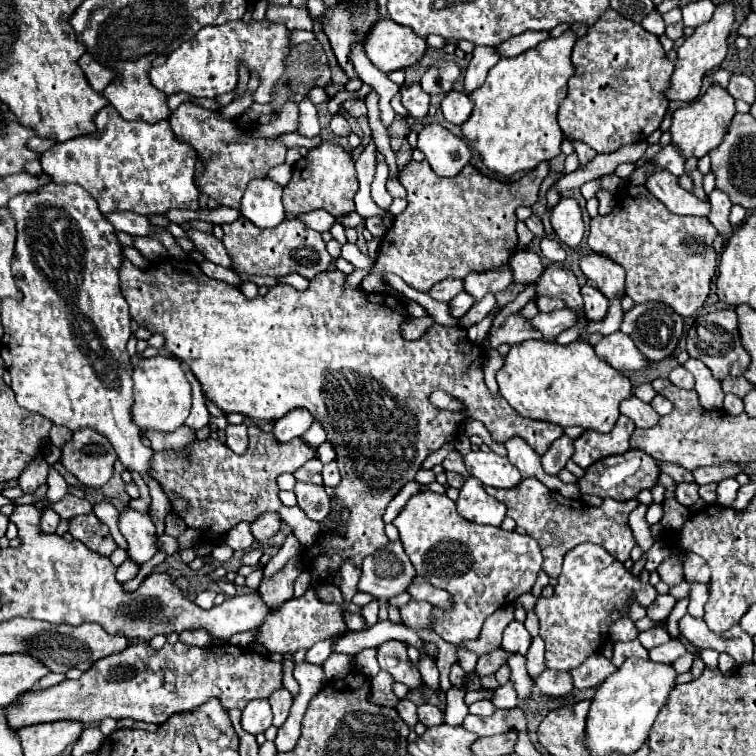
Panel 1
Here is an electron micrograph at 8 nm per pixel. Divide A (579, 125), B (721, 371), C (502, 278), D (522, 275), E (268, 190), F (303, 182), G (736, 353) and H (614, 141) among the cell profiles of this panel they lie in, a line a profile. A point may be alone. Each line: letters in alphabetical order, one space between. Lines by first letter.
A H
B G
C
D
E
F

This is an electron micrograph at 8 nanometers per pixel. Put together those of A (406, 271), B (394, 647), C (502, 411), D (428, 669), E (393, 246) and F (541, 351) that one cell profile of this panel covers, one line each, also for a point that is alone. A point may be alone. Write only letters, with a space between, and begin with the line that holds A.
A E
B
C
D
F

